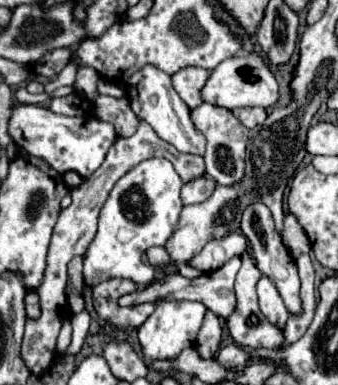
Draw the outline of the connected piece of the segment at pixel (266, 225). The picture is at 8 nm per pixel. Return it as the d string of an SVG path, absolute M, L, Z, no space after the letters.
M253 204L253 206L249 206L243 212L241 230L243 230L243 234L249 240L251 254L255 258L255 262L257 262L257 268L277 286L277 290L279 290L279 294L281 294L281 298L283 298L285 308L289 310L289 314L299 316L303 312L303 308L301 308L301 298L299 298L299 286L301 286L301 282L299 282L299 274L297 274L297 264L289 256L289 250L283 246L281 234L277 232L277 228L273 224L269 208L265 204Z

